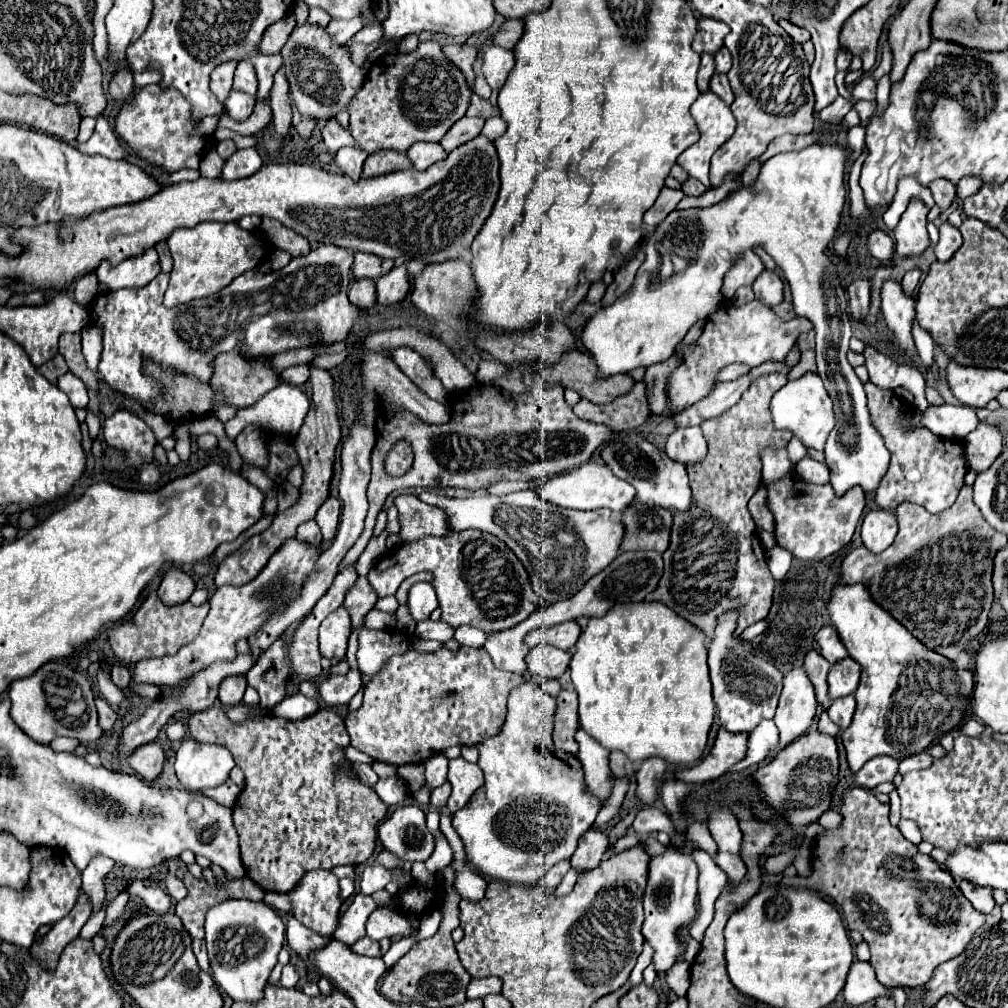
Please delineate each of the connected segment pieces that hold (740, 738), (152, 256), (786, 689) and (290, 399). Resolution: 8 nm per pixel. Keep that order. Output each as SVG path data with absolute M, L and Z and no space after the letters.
M720 728L708 756L696 766L678 768L674 774L678 780L684 780L684 782L700 784L706 780L716 780L730 766L734 766L736 762L740 762L746 756L746 744L748 744L748 734L732 734L724 728Z
M146 248L146 252L126 258L120 264L110 264L108 260L104 260L96 268L98 280L104 282L110 290L142 288L158 274L160 274L160 258L156 248Z
M794 668L784 676L780 702L774 716L780 740L778 745L770 750L769 758L775 757L784 746L802 736L812 726L816 708L818 702L814 696L814 686L808 680L808 674L804 672L804 668Z
M282 382L278 388L270 390L260 402L256 402L256 406L252 408L244 408L240 410L232 420L228 420L224 424L224 432L230 440L236 440L236 436L248 426L248 424L256 424L260 428L268 428L268 430L278 430L282 434L298 434L300 426L304 424L304 418L308 414L310 402L308 396L298 388L298 386L290 386L286 382Z

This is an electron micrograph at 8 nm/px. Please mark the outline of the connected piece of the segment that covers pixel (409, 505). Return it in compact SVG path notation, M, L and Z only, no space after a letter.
M404 494L394 500L400 512L400 538L404 544L424 536L444 536L448 534L448 520L444 512L436 506L424 504L418 496Z

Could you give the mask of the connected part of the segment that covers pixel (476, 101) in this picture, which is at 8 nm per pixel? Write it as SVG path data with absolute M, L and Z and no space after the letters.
M472 94L472 102L470 102L466 116L478 116L478 118L486 120L486 118L492 118L492 116L500 116L500 112L488 100L482 100L476 94Z

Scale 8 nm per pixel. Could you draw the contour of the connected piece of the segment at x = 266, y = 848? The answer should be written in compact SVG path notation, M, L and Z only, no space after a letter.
M212 706L192 714L188 732L198 742L218 744L230 750L236 766L246 776L246 788L234 806L234 826L246 876L262 890L286 894L292 892L310 870L332 870L340 864L358 866L368 862L376 846L376 828L388 814L388 806L370 786L362 784L350 772L350 764L344 756L344 748L350 746L350 736L344 728L344 720L334 710L322 708L304 720L262 714L236 724L228 720L222 706Z

